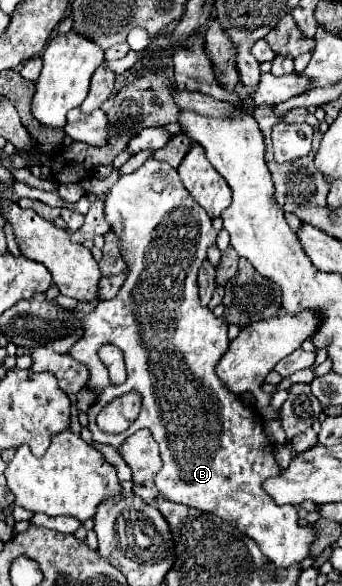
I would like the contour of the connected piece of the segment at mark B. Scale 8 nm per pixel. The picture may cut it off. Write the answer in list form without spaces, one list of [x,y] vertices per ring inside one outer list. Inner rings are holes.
[[[151,157],[137,171],[121,175],[119,181],[109,189],[109,193],[105,195],[105,219],[119,237],[121,257],[129,267],[129,277],[119,289],[117,297],[109,301],[99,301],[89,313],[83,313],[79,309],[63,309],[65,313],[71,313],[73,317],[79,317],[83,321],[83,337],[79,337],[79,341],[69,349],[69,355],[87,365],[91,373],[87,387],[97,393],[95,405],[91,405],[91,409],[87,411],[89,431],[93,433],[93,439],[119,447],[137,429],[151,429],[155,441],[159,441],[161,447],[163,467],[155,475],[155,487],[163,497],[173,503],[183,503],[187,507],[213,513],[233,523],[239,531],[255,539],[263,555],[267,555],[267,559],[277,567],[291,567],[293,563],[303,561],[309,555],[315,527],[313,524],[299,527],[297,509],[291,505],[275,505],[275,501],[263,491],[261,483],[267,477],[277,475],[281,469],[273,455],[273,443],[263,431],[259,413],[247,409],[241,397],[229,393],[215,375],[215,365],[229,347],[229,323],[225,319],[217,319],[207,307],[201,307],[197,295],[197,271],[207,259],[207,249],[217,243],[217,231],[211,225],[211,217],[191,197],[191,193],[187,193],[183,181],[179,179],[179,173],[171,165]],[[103,343],[117,345],[125,355],[127,381],[123,385],[111,385],[107,369],[99,361],[97,349]],[[131,389],[143,395],[143,409],[127,431],[109,437],[97,427],[97,413],[111,399],[129,393]]]

